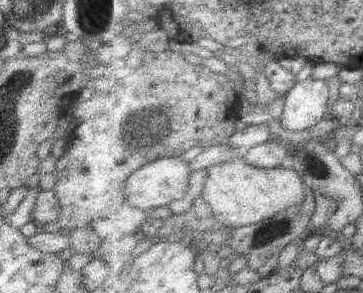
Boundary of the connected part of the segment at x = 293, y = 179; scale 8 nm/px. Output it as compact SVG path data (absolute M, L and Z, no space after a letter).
M236 159L210 167L210 179L206 183L204 197L208 199L207 203L218 220L232 228L243 228L301 205L309 191L306 179L294 168L280 166L262 169L250 165L246 159Z

